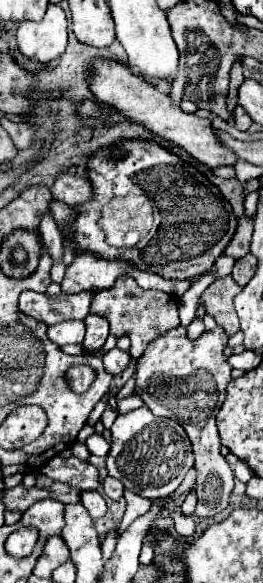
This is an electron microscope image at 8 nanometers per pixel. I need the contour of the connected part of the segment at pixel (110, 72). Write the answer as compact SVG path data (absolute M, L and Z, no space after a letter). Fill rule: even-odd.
M96 59L92 67L94 67L94 77L92 77L90 89L100 103L106 103L106 105L118 109L120 113L124 113L128 119L142 123L158 137L178 145L186 155L194 157L196 161L200 161L212 169L222 167L222 165L234 165L238 161L236 153L232 149L226 149L222 145L222 141L218 141L218 135L214 133L210 119L200 119L194 113L184 113L178 105L174 105L174 101L166 93L162 93L152 83L136 77L128 65Z

